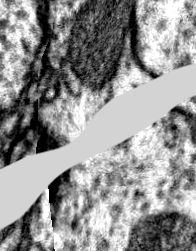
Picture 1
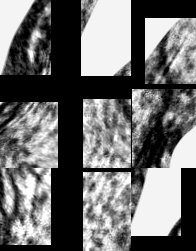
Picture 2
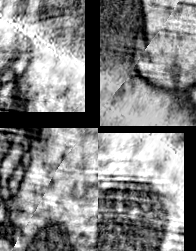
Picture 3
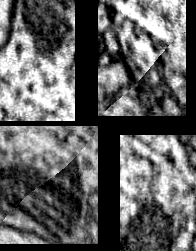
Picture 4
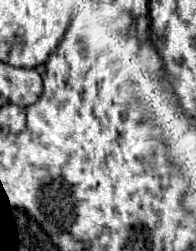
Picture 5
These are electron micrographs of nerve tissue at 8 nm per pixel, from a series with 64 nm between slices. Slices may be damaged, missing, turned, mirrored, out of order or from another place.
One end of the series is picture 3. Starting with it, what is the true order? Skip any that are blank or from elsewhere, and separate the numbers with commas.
3, 1, 4, 5, 2

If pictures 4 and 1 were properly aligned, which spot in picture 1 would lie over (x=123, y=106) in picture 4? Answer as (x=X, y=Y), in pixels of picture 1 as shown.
(x=80, y=188)

